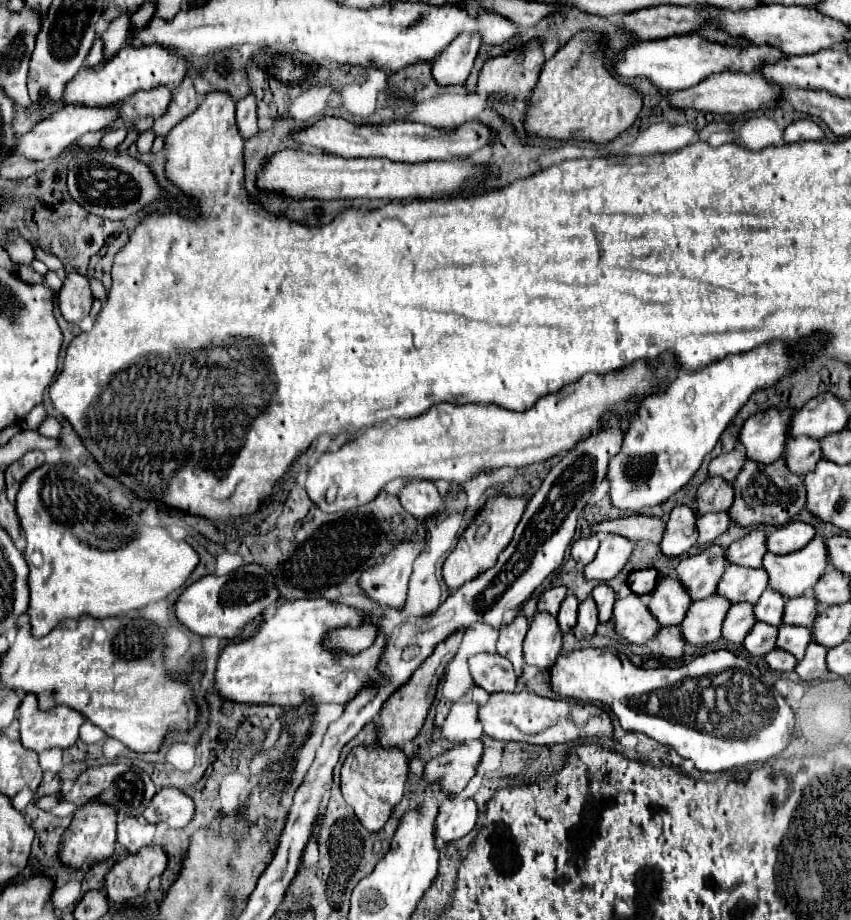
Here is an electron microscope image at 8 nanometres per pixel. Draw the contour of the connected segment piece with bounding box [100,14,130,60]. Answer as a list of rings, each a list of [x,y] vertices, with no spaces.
[[[122,14],[116,20],[112,20],[110,26],[100,34],[100,40],[104,44],[104,48],[102,48],[102,58],[104,60],[110,58],[110,56],[114,56],[114,52],[118,52],[124,46],[128,20],[130,20],[130,16],[128,14]]]

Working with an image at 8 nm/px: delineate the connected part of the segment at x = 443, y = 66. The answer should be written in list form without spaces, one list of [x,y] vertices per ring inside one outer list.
[[[460,34],[432,64],[432,78],[440,86],[462,86],[472,70],[482,40],[478,34]]]

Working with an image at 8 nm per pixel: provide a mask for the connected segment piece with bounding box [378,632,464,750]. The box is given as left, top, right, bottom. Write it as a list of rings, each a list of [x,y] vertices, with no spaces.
[[[456,632],[448,640],[440,642],[434,650],[434,656],[424,660],[420,664],[420,668],[412,674],[412,678],[394,696],[390,696],[390,700],[382,706],[382,712],[380,712],[380,724],[382,726],[378,728],[378,740],[380,740],[382,746],[398,746],[398,748],[404,750],[408,746],[408,742],[412,742],[414,736],[420,732],[422,722],[424,722],[424,718],[430,710],[430,704],[434,700],[438,680],[442,678],[442,674],[446,670],[446,664],[456,656],[458,646],[462,642],[462,634],[464,632]]]

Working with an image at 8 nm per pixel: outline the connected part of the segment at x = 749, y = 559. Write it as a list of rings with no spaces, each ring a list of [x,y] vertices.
[[[752,530],[748,536],[744,536],[738,542],[732,542],[726,548],[726,562],[744,568],[760,568],[764,554],[766,554],[766,532]]]

